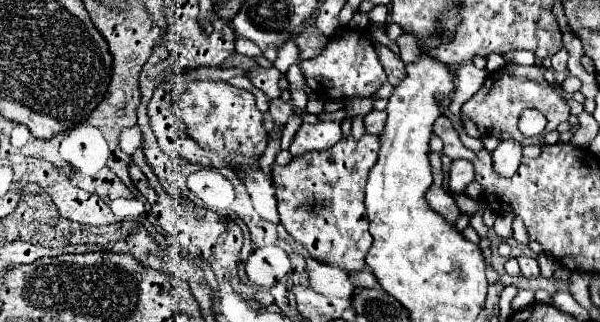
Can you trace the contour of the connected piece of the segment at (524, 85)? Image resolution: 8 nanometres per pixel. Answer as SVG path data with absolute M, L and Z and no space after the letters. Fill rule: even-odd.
M510 64L498 72L492 72L488 74L488 78L484 80L482 88L462 106L462 112L466 116L470 116L478 126L482 126L486 130L486 134L498 138L498 140L518 140L520 144L528 146L528 144L536 144L536 146L542 146L542 138L556 130L556 126L564 120L568 120L570 116L570 108L568 108L568 102L562 100L558 96L558 92L554 90L552 84L548 84L544 80L544 72L546 68L542 66L516 66L516 64ZM524 108L536 108L538 112L542 112L548 120L544 132L540 136L534 136L534 138L526 138L520 130L518 130L518 114L524 110Z

